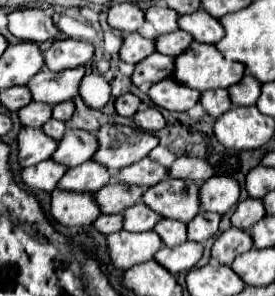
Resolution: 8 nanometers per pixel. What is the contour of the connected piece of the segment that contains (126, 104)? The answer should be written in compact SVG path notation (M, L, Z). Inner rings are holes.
M124 94L124 96L116 98L114 108L116 108L116 114L130 118L130 116L134 116L134 112L140 108L140 98L134 96L134 94Z

